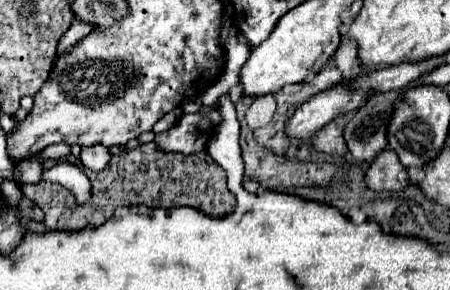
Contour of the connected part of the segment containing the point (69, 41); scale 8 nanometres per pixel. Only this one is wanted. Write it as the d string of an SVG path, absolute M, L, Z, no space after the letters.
M74 16L70 30L60 38L60 48L58 48L58 52L64 52L64 50L72 48L78 40L82 40L84 36L88 36L88 32L90 32L90 30L92 30L92 22L82 20L82 18Z

